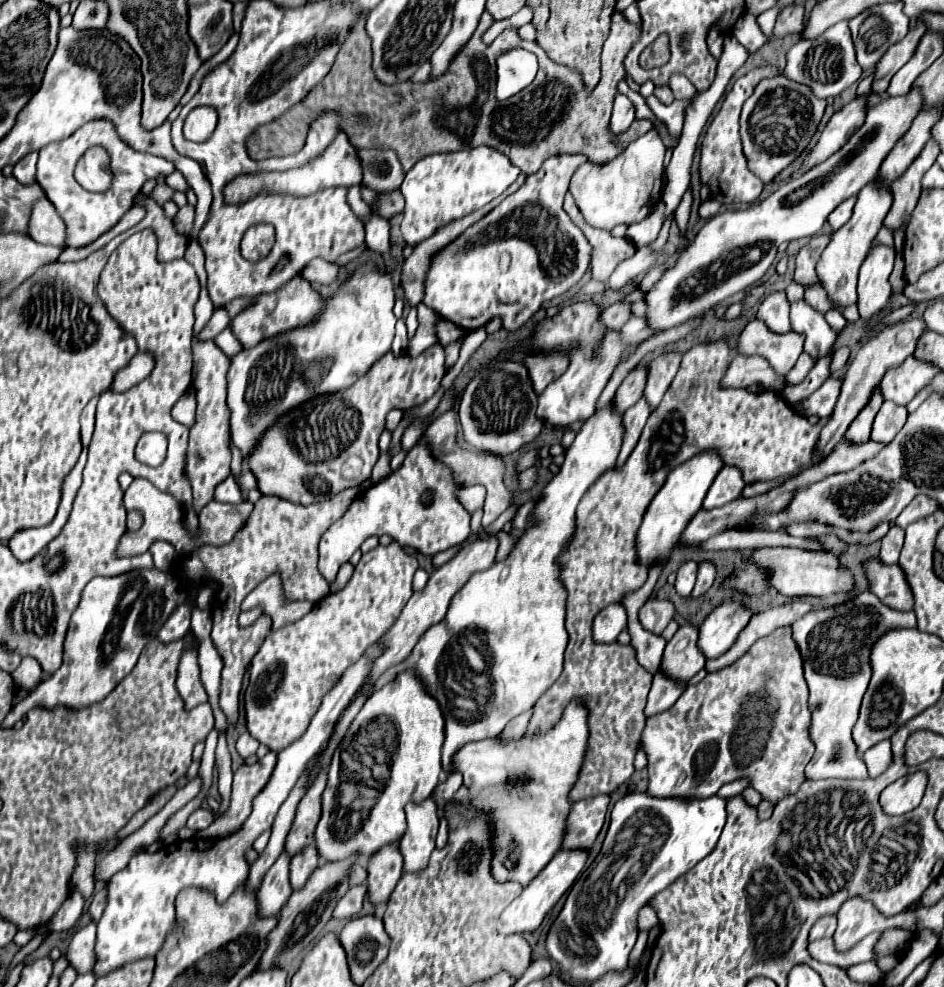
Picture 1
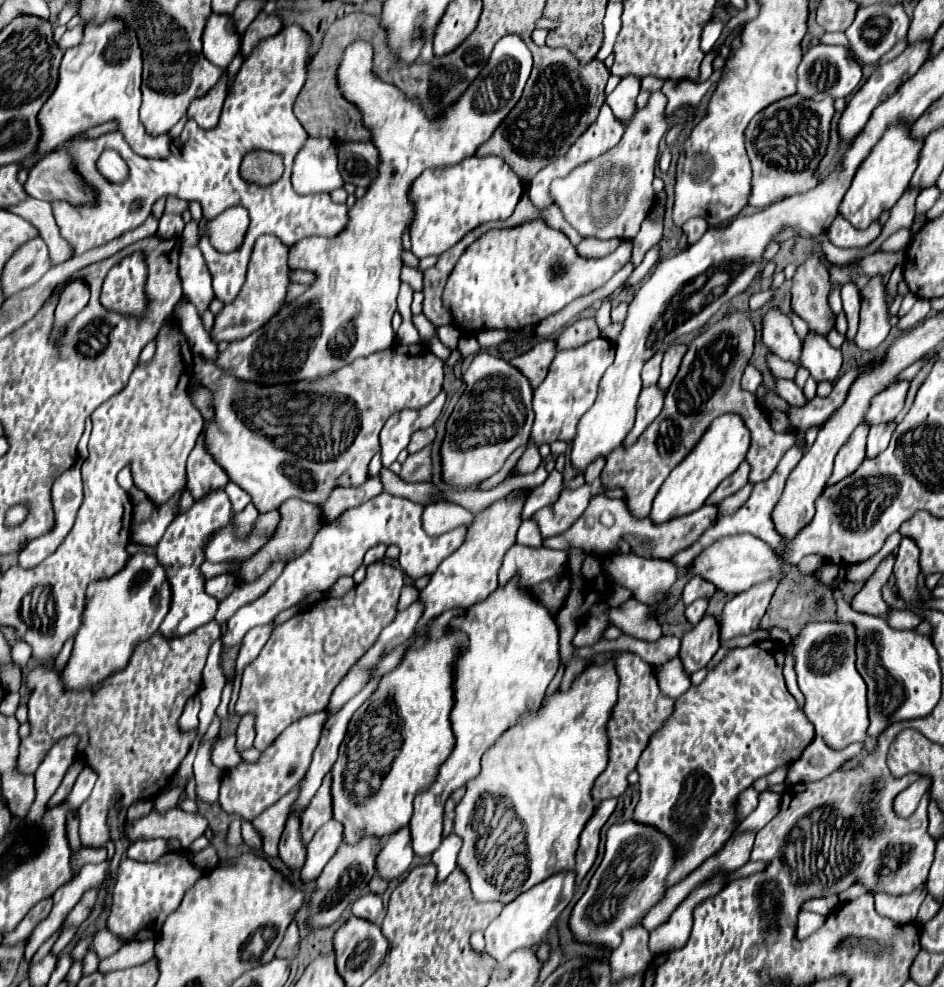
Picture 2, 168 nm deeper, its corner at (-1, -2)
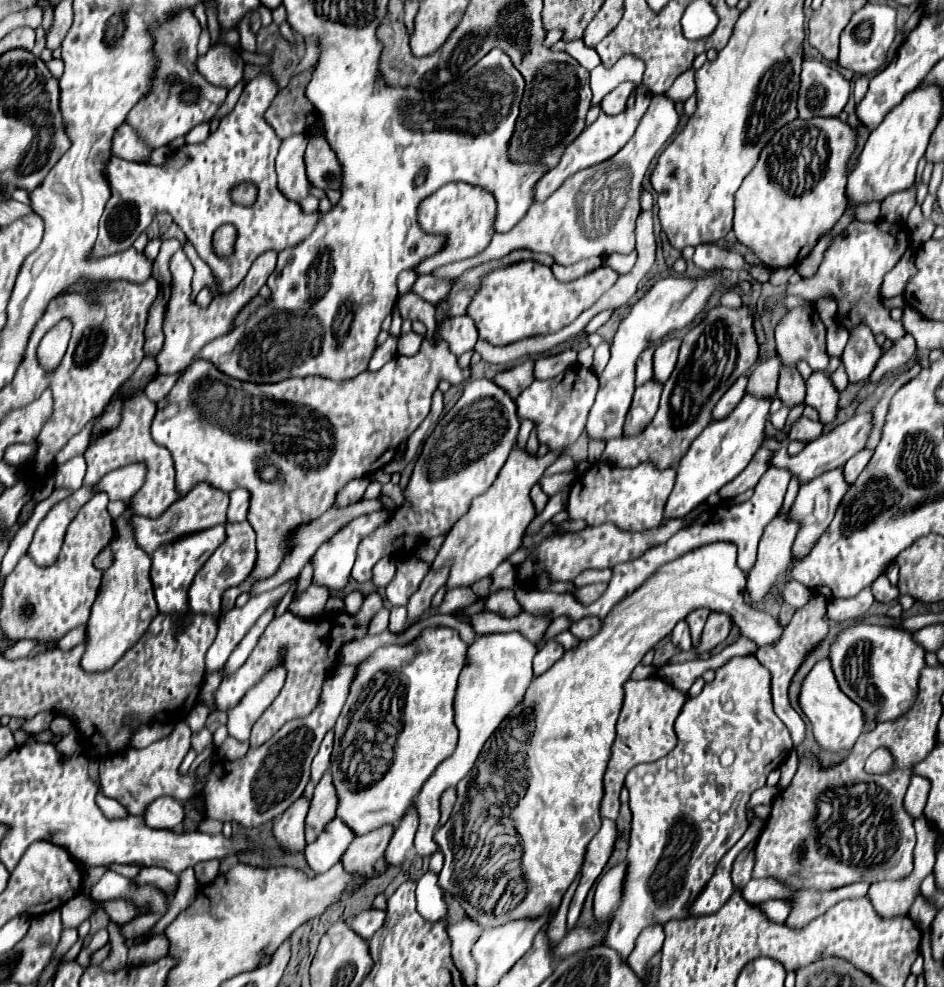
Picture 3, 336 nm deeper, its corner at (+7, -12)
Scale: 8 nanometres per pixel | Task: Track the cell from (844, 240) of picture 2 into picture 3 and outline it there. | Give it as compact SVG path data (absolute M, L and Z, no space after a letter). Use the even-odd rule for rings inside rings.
M885 219L871 223L853 221L845 229L845 233L831 243L819 271L809 279L799 281L797 285L787 285L787 295L799 295L803 299L831 297L837 303L837 325L851 331L853 325L865 323L873 331L873 335L881 333L895 343L907 331L903 329L903 324L891 319L889 309L883 305L881 283L885 273L889 273L897 265L907 247L909 237L903 223L897 223L895 229L895 223L889 223Z

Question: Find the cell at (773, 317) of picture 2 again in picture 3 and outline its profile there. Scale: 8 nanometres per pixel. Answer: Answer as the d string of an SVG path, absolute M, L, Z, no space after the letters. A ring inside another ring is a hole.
M781 367L777 397L787 407L795 407L795 405L805 403L805 383L795 367Z

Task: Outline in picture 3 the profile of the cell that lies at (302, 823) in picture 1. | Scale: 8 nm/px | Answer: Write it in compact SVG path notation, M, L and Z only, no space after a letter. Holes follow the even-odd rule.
M325 771L325 775L315 787L315 793L311 799L311 811L307 813L307 829L305 829L307 843L315 841L319 833L325 829L325 825L335 817L337 805L339 805L339 799L331 781L331 771Z

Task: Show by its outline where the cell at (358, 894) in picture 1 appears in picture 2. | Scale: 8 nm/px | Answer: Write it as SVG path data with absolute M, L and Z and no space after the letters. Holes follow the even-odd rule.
M375 893L363 895L363 897L359 897L359 899L351 905L351 913L353 913L355 917L367 919L367 921L375 921L377 915L381 913L381 909L383 909L381 897L375 895Z

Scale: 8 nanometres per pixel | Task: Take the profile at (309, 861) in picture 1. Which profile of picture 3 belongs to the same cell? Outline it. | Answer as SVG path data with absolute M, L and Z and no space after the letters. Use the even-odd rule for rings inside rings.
M335 817L333 821L327 823L325 831L313 843L307 845L305 857L309 867L315 873L323 873L331 869L335 863L341 861L341 855L347 851L353 839L355 839L355 833L351 831L351 827L347 827L343 819Z

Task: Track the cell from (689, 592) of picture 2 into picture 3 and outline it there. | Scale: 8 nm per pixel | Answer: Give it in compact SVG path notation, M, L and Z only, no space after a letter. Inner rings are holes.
M697 609L693 611L691 615L687 615L687 625L691 629L691 639L693 639L693 647L699 645L699 639L701 639L701 631L703 631L703 625L707 621L707 615L709 615L709 609Z

